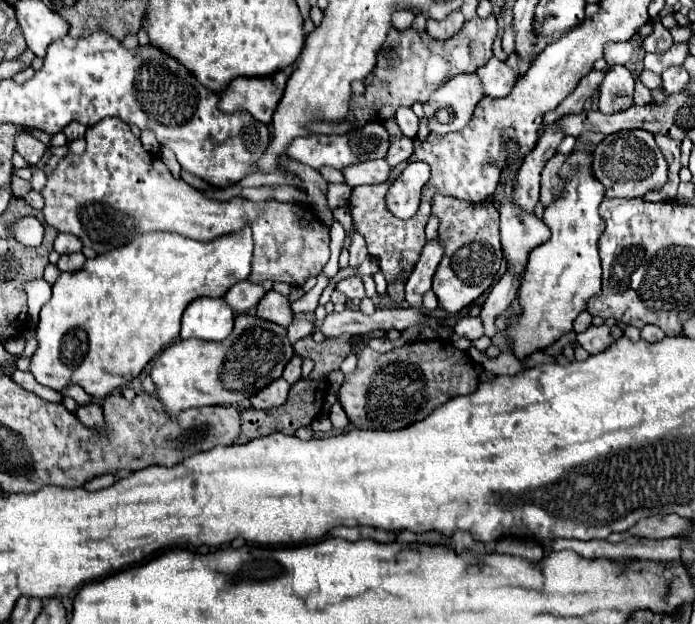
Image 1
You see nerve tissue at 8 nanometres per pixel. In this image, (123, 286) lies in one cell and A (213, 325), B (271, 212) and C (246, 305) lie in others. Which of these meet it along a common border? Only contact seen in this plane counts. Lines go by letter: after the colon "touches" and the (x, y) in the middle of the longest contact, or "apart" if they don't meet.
A: touches (189, 304)
B: touches (194, 239)
C: touches (233, 284)

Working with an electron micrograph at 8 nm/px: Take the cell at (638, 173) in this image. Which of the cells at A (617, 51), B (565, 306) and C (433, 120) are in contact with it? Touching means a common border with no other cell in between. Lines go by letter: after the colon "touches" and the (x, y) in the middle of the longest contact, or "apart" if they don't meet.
A: apart
B: touches (594, 177)
C: apart

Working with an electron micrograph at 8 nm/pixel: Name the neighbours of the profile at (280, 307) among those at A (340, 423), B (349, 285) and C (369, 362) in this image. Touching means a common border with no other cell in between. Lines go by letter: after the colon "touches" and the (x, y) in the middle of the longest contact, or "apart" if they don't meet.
A: apart
B: apart
C: apart

